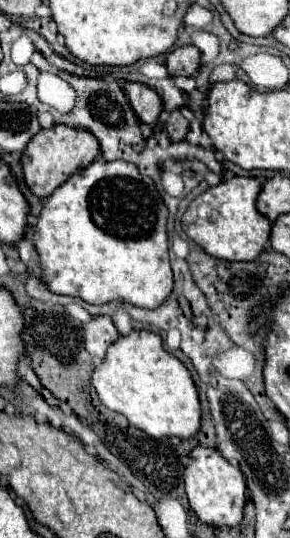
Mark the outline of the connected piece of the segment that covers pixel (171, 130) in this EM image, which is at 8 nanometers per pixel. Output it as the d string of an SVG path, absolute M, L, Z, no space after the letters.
M171 111L169 119L165 123L165 131L167 131L169 139L171 141L183 141L187 129L189 129L189 121L179 111Z

